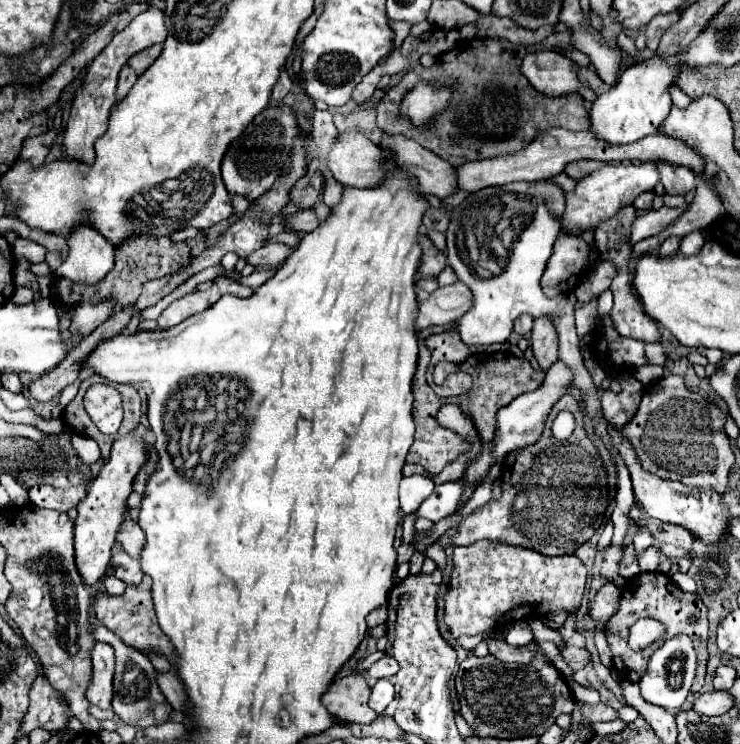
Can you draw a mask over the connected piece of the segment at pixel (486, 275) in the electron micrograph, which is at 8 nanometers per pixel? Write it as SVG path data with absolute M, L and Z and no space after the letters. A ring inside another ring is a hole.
M546 180L540 182L512 182L504 186L492 186L484 188L478 192L472 192L464 198L460 206L456 206L450 212L450 226L446 230L446 258L448 264L454 268L456 276L460 282L464 282L472 294L474 294L474 306L470 308L468 314L464 314L456 328L464 340L466 346L492 346L496 342L506 342L512 328L514 320L520 314L530 314L534 318L548 316L552 324L558 328L558 356L564 360L574 372L574 388L578 388L580 398L584 402L584 414L588 416L594 432L604 440L606 448L616 460L618 468L618 492L612 508L612 524L614 524L614 536L610 546L606 548L604 562L602 562L602 578L616 588L624 588L626 578L620 576L618 566L622 562L622 546L624 538L630 526L628 520L628 510L634 504L634 492L632 492L632 482L628 476L628 468L624 468L622 460L612 452L612 444L608 444L608 436L604 436L604 424L600 424L602 408L600 408L600 398L598 390L592 382L590 372L586 370L584 362L580 360L580 342L574 326L574 310L576 310L576 296L574 292L565 292L560 296L549 299L544 296L540 288L540 276L544 272L544 264L548 262L548 256L552 254L552 246L560 234L560 224L556 224L556 212L564 208L564 200L560 200L564 192ZM490 244L500 244L506 258L496 258L494 248Z

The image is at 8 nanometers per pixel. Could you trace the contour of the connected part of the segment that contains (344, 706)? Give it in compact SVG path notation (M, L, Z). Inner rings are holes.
M352 674L336 680L330 690L322 696L322 704L340 722L373 722L378 715L368 706L370 686L362 674Z

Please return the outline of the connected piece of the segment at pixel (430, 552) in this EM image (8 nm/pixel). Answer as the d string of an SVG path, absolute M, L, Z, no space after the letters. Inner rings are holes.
M438 538L434 544L430 544L426 548L426 556L436 562L436 568L440 572L444 572L444 568L446 568L446 554L444 554L444 548L442 548L442 538Z

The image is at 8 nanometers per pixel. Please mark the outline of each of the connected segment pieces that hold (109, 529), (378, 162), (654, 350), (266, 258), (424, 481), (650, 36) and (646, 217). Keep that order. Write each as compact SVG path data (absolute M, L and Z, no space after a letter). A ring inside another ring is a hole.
M138 424L138 428L132 430L128 436L116 440L108 462L102 466L94 482L90 482L86 496L76 506L78 518L74 522L74 558L84 586L94 586L110 566L112 546L116 544L116 534L124 518L124 504L132 492L132 480L136 476L136 470L140 470L140 464L144 464L144 460L148 458L146 450L148 438L150 428Z
M348 130L340 134L338 142L330 148L328 158L328 170L344 186L376 188L384 180L384 158L378 146L362 132Z
M648 344L646 346L646 360L648 360L648 364L664 366L666 364L666 354L664 354L662 346L660 344Z
M268 242L262 248L258 248L256 252L252 252L246 260L250 264L254 264L256 268L260 268L260 266L274 266L274 268L278 268L278 266L284 264L284 260L290 254L292 254L292 248L290 246L278 244L278 242Z
M404 476L400 482L400 508L402 514L414 514L416 508L426 500L434 490L434 482L426 476Z
M672 12L672 14L658 14L652 18L652 22L646 26L644 34L646 34L646 46L648 48L658 48L658 42L662 38L662 34L680 20L680 12Z
M662 206L660 210L648 210L644 214L638 214L638 218L632 224L632 242L644 240L648 236L656 236L660 230L664 230L668 224L672 224L678 216L682 216L684 208L668 208Z

